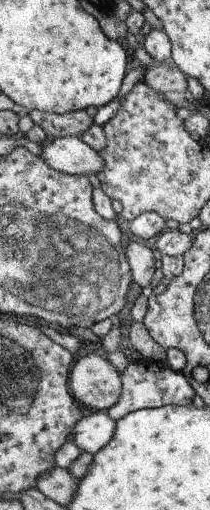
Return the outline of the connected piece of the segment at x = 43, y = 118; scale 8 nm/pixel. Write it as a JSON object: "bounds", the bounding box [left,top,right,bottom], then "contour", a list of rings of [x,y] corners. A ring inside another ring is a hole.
{"bounds":[29,109,94,138],"contour":[[[32,109],[29,116],[34,124],[38,124],[44,132],[54,138],[81,137],[94,124],[93,117],[88,115],[86,109],[67,113],[47,113]]]}

